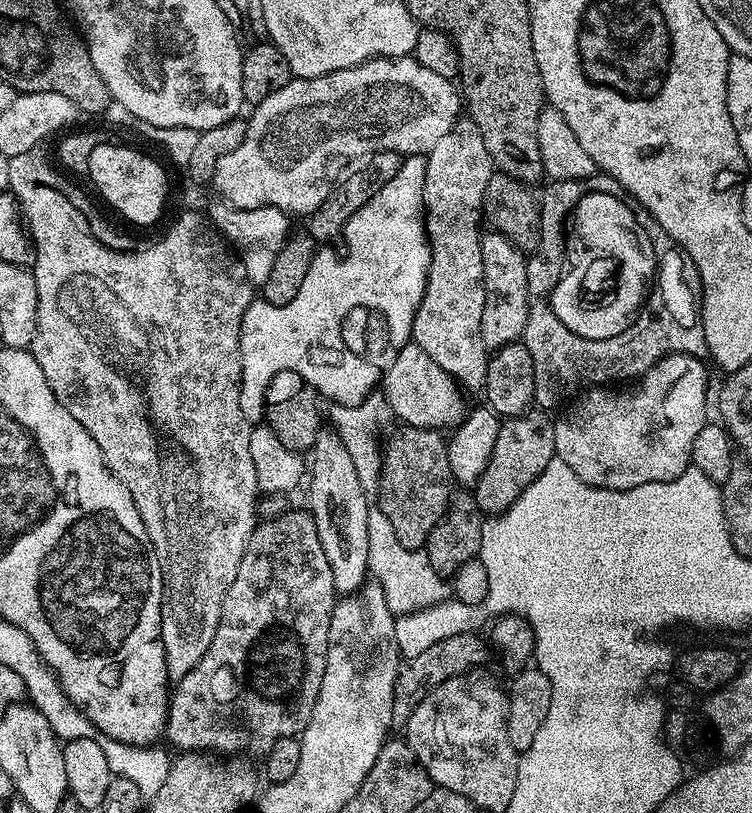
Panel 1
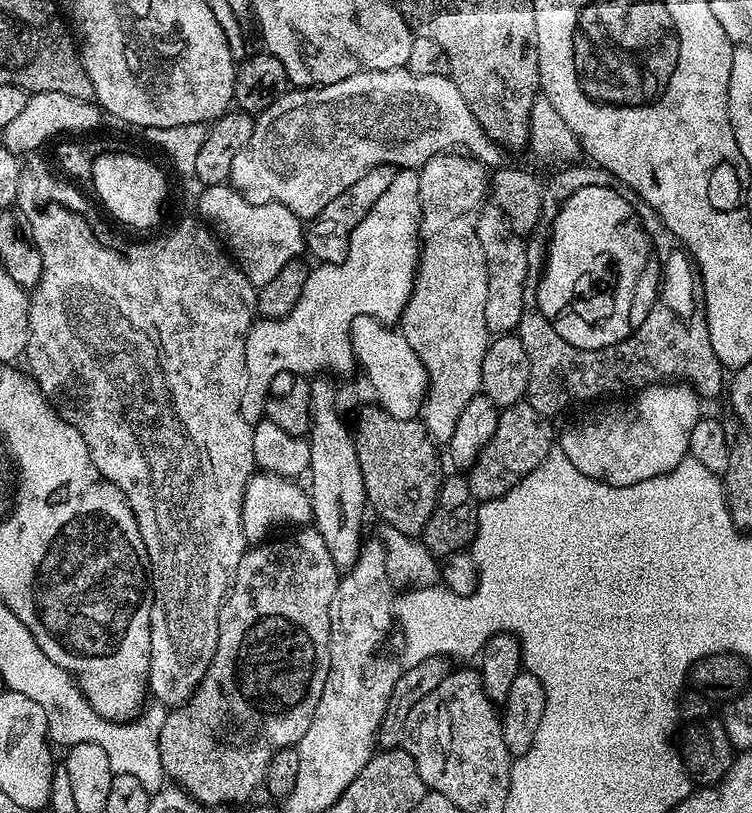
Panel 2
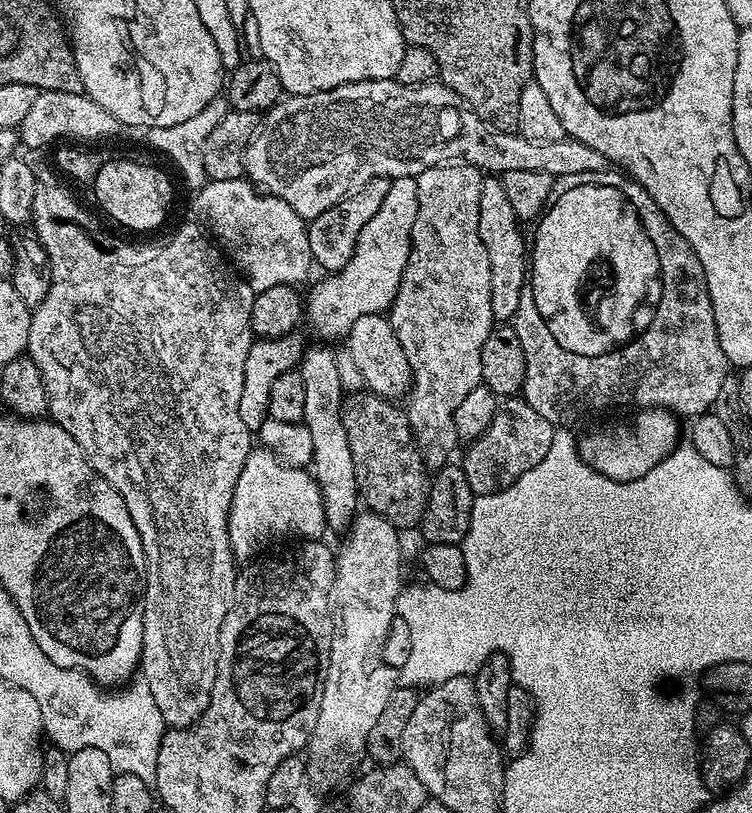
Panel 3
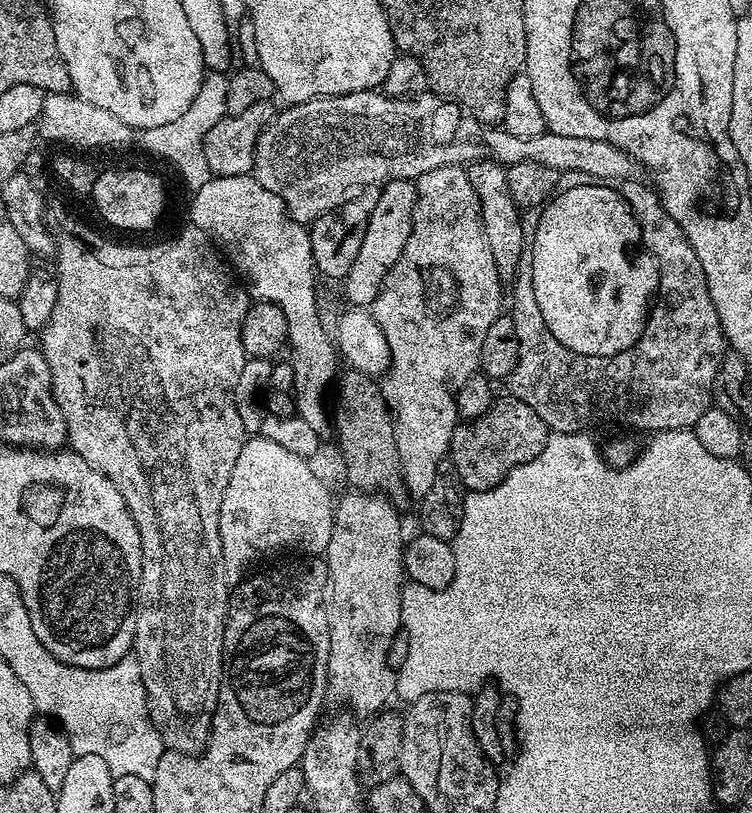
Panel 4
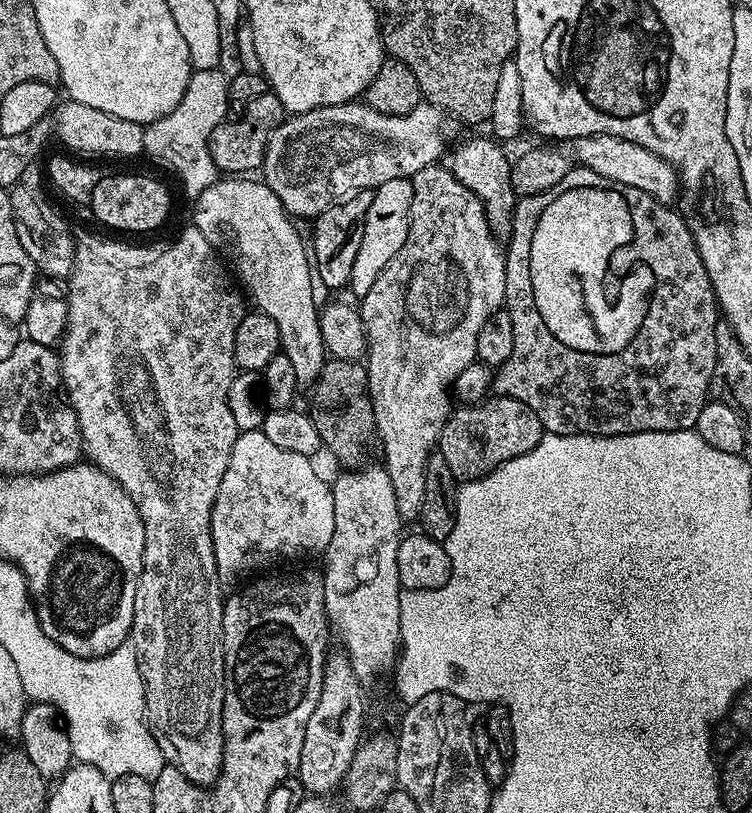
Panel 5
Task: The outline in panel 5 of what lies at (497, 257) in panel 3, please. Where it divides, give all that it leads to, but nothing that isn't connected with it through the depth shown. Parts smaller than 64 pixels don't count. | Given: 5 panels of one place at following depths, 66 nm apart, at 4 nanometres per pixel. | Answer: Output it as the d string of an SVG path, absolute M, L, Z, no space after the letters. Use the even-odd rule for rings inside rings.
M485 136L462 141L449 156L447 153L443 157L442 164L450 174L454 174L454 178L458 178L458 182L462 182L462 186L466 186L466 190L470 190L482 201L492 235L504 242L512 235L512 211L516 209L518 199L510 182L513 161L500 149L503 147L495 139Z

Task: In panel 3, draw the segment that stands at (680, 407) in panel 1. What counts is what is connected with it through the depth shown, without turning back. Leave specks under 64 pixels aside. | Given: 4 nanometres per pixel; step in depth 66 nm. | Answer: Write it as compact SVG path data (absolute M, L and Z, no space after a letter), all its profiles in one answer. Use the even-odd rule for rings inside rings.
M646 408L637 411L621 424L596 428L578 440L580 457L598 474L611 480L637 480L648 474L678 447L681 421L665 408Z

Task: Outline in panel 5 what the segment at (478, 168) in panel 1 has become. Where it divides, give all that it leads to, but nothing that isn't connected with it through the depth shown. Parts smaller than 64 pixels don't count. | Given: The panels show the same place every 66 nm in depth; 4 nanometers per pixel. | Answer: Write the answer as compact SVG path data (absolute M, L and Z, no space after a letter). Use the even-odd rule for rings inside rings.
M439 163L418 170L410 179L414 186L414 202L410 206L406 242L396 249L394 258L390 258L374 286L370 286L358 304L368 339L366 367L368 393L376 419L375 435L380 436L380 444L384 447L382 467L390 474L398 514L404 522L420 519L428 489L428 459L434 455L442 426L450 415L451 386L458 374L476 360L478 330L486 326L486 318L504 308L506 294L505 253L501 241L492 235L482 201Z

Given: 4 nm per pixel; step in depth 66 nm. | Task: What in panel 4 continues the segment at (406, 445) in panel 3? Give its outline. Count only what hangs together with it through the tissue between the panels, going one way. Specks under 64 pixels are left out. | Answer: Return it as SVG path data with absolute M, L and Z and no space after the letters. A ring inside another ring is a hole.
M344 370L339 373L334 400L335 396L334 436L336 432L336 444L344 459L344 472L352 483L349 485L361 492L383 494L399 502L406 496L406 489L396 459L396 425L384 395L380 393L379 383L364 372Z

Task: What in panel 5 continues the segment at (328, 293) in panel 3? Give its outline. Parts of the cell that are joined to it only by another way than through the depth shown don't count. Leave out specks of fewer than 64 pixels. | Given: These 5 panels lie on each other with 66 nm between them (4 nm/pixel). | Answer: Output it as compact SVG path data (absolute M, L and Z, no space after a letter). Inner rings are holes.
M390 178L390 182L382 182L382 186L375 188L370 202L370 210L364 219L364 233L362 246L358 246L358 258L354 258L352 267L352 283L350 292L356 298L362 298L374 286L378 274L394 258L396 249L406 242L410 218L410 206L414 202L414 186L409 178Z

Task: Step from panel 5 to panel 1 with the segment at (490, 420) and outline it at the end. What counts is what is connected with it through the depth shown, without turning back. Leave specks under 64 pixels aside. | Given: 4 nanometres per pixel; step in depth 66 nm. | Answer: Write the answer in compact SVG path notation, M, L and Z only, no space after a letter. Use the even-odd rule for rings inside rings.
M529 410L523 416L513 416L505 419L498 430L498 442L494 442L494 454L490 454L490 462L486 462L486 470L482 470L482 478L474 485L474 495L481 513L485 517L499 516L520 497L550 466L556 456L554 446L553 417L540 410ZM544 415L544 416L543 416Z

